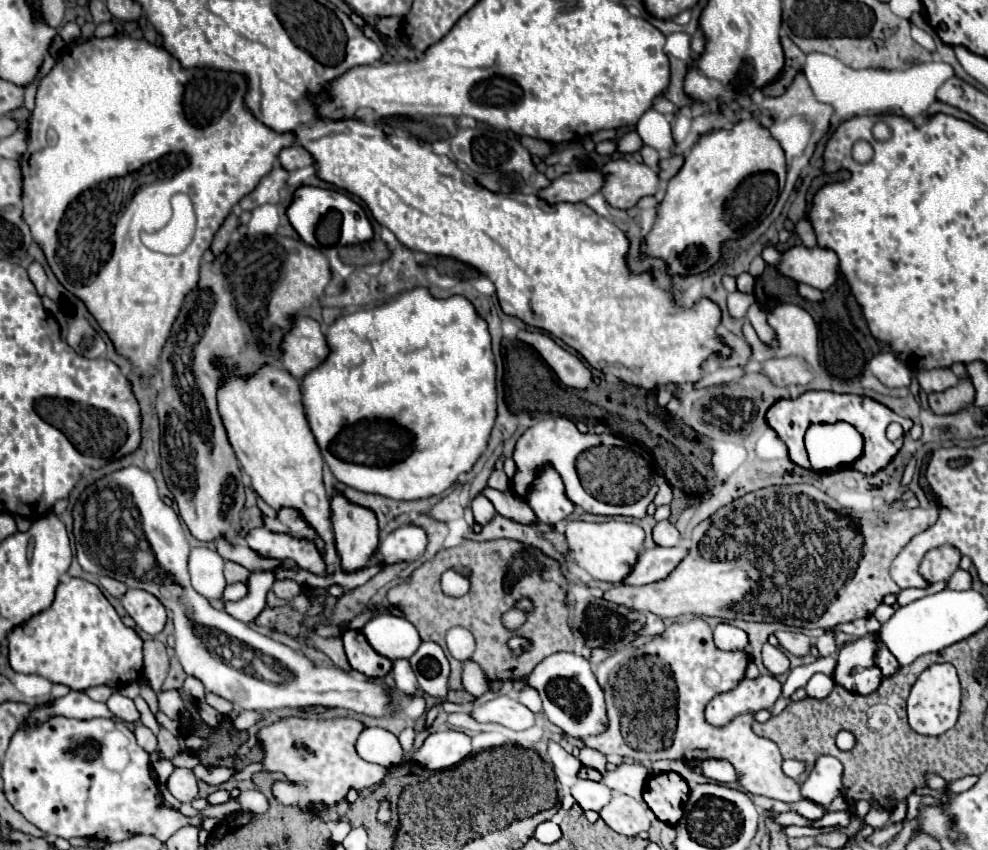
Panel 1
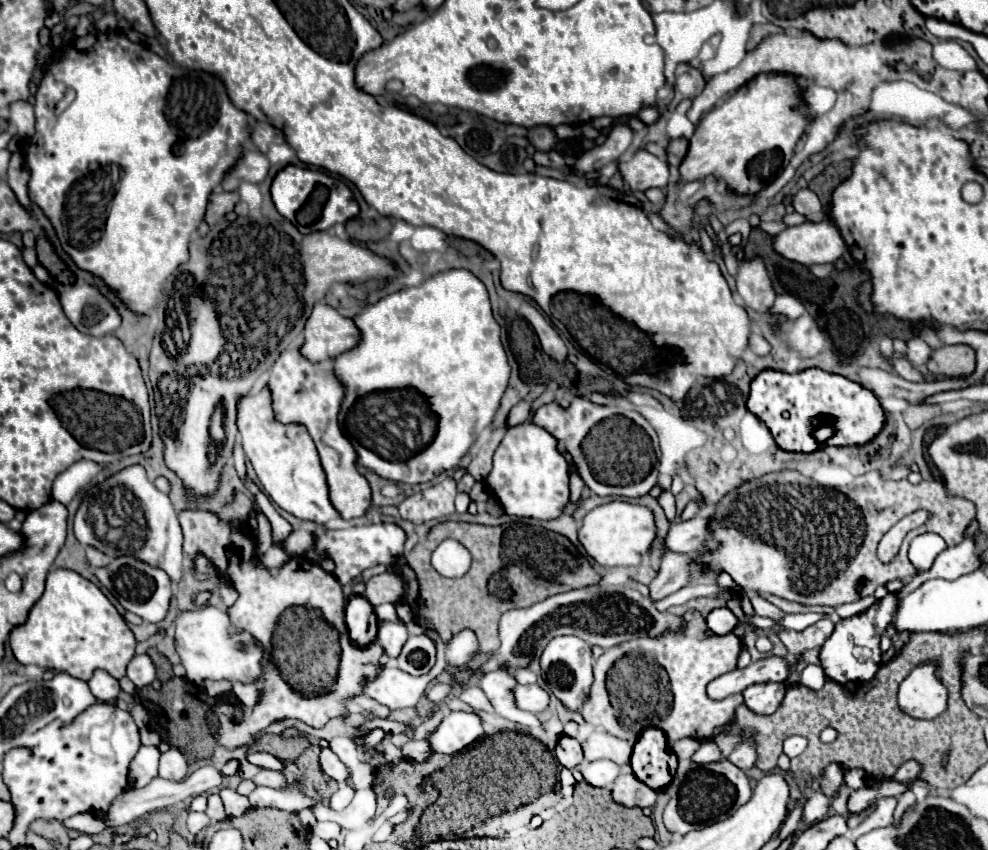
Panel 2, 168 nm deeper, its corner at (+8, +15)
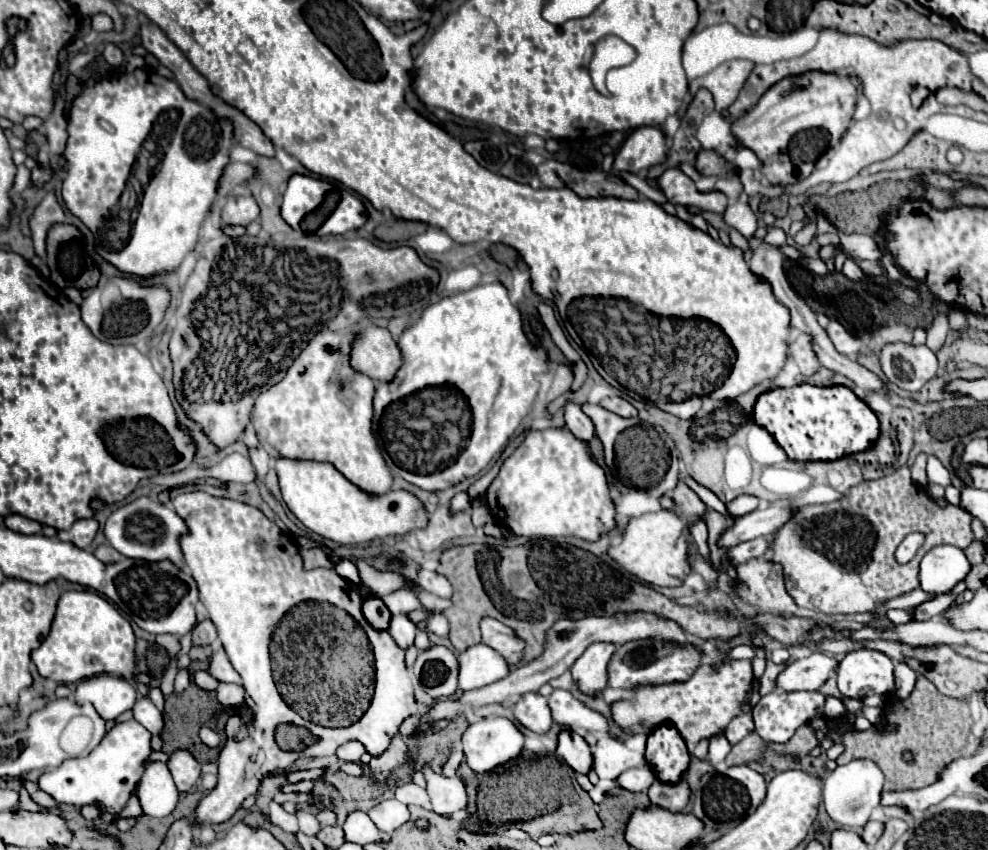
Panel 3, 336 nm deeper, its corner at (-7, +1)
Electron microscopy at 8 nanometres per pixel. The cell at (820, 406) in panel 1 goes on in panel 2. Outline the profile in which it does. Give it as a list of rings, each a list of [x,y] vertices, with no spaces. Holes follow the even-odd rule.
[[[808,368],[798,374],[764,370],[752,380],[748,410],[756,414],[774,434],[776,444],[788,452],[816,452],[820,444],[812,444],[808,428],[818,414],[826,414],[836,424],[836,436],[828,440],[834,446],[864,446],[874,440],[884,428],[886,414],[880,400],[860,386],[838,374],[828,374],[820,368]]]

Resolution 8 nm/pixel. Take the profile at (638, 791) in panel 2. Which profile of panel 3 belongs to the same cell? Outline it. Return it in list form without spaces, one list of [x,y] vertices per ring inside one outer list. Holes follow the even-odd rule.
[[[679,780],[675,784],[655,782],[655,786],[649,790],[649,800],[669,810],[683,810],[691,800],[691,788],[685,780]]]

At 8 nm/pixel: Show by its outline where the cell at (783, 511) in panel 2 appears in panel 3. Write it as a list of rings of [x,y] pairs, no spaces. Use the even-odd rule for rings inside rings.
[[[903,466],[889,476],[853,486],[837,502],[805,506],[799,510],[799,514],[791,518],[791,522],[787,522],[787,526],[783,526],[783,530],[779,530],[775,536],[775,554],[771,558],[775,558],[775,562],[783,562],[787,592],[793,596],[797,606],[823,614],[855,614],[871,612],[887,600],[919,588],[919,562],[933,546],[951,544],[957,548],[967,548],[971,540],[971,514],[953,504],[947,504],[945,508],[937,506],[927,498],[925,490],[911,480],[909,468]],[[911,532],[925,534],[925,542],[911,562],[899,564],[895,560],[895,550],[899,542]]]

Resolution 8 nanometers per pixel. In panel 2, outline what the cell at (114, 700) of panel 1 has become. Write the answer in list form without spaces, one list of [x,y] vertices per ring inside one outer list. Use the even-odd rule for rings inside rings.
[[[96,670],[94,676],[88,680],[88,686],[90,686],[92,694],[96,696],[96,700],[100,700],[100,702],[114,702],[120,694],[118,680],[112,678],[104,670]]]

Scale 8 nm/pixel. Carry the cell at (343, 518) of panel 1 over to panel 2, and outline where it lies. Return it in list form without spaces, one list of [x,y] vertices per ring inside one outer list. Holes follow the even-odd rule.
[[[292,346],[284,350],[276,360],[276,364],[272,366],[268,376],[268,388],[272,392],[272,406],[276,412],[276,420],[284,424],[288,422],[304,424],[312,440],[316,442],[330,488],[330,502],[336,508],[336,512],[344,520],[364,518],[368,508],[372,506],[370,486],[366,478],[356,470],[356,452],[352,444],[348,444],[348,438],[342,436],[338,426],[338,410],[344,390],[336,380],[336,376],[332,374],[332,370],[318,370],[312,362],[300,356],[298,346]]]

